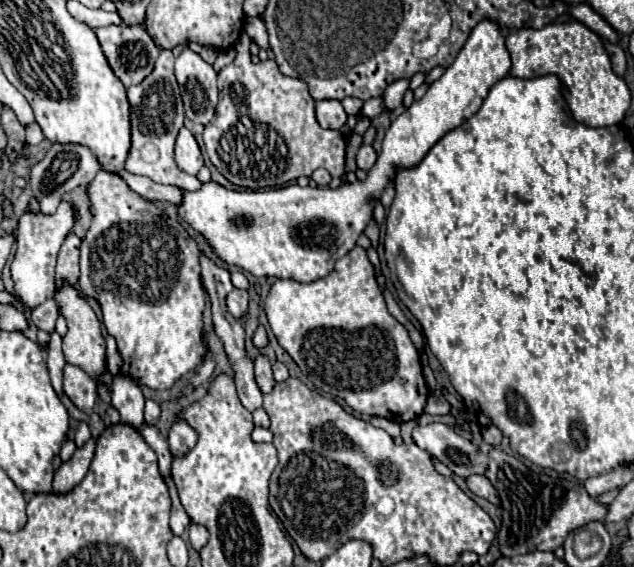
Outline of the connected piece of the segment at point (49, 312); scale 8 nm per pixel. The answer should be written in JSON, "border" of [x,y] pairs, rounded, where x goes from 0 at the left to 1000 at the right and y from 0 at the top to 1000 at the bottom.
{"border":[[[85,527],[69,531],[66,538],[60,538],[60,541],[47,552],[47,566],[50,566],[60,580],[69,580],[73,587],[85,587],[88,563],[91,563],[91,541],[85,538]]]}

